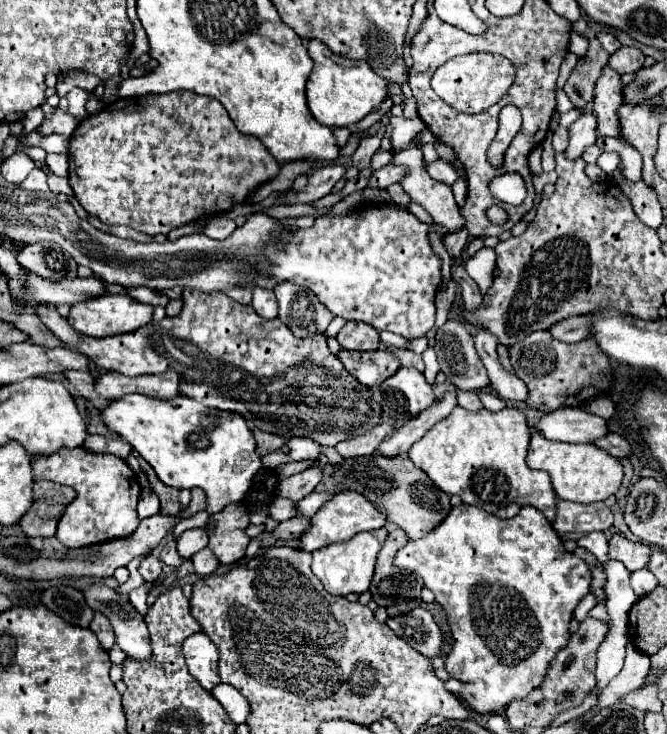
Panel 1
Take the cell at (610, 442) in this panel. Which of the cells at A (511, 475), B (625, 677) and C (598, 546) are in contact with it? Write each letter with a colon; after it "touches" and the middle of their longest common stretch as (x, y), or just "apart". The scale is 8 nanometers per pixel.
A: apart
B: apart
C: apart

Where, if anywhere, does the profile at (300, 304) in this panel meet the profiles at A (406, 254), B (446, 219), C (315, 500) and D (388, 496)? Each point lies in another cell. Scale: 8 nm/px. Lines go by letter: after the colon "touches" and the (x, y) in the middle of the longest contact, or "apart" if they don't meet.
A: touches (309, 292)
B: apart
C: apart
D: apart

